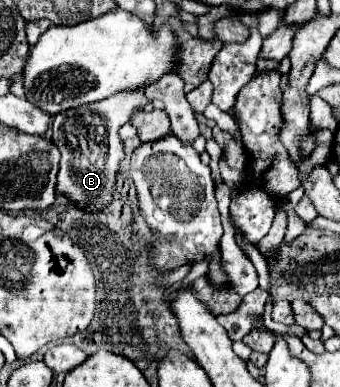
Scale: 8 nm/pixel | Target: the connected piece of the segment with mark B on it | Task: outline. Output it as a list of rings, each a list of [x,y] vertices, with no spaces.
[[[145,89],[117,93],[105,101],[83,105],[55,115],[53,143],[61,151],[57,191],[71,197],[79,207],[91,207],[97,211],[111,201],[111,193],[115,189],[115,175],[123,157],[123,145],[117,135],[117,129],[129,121],[135,109],[143,109],[143,105],[147,105],[143,91]]]

